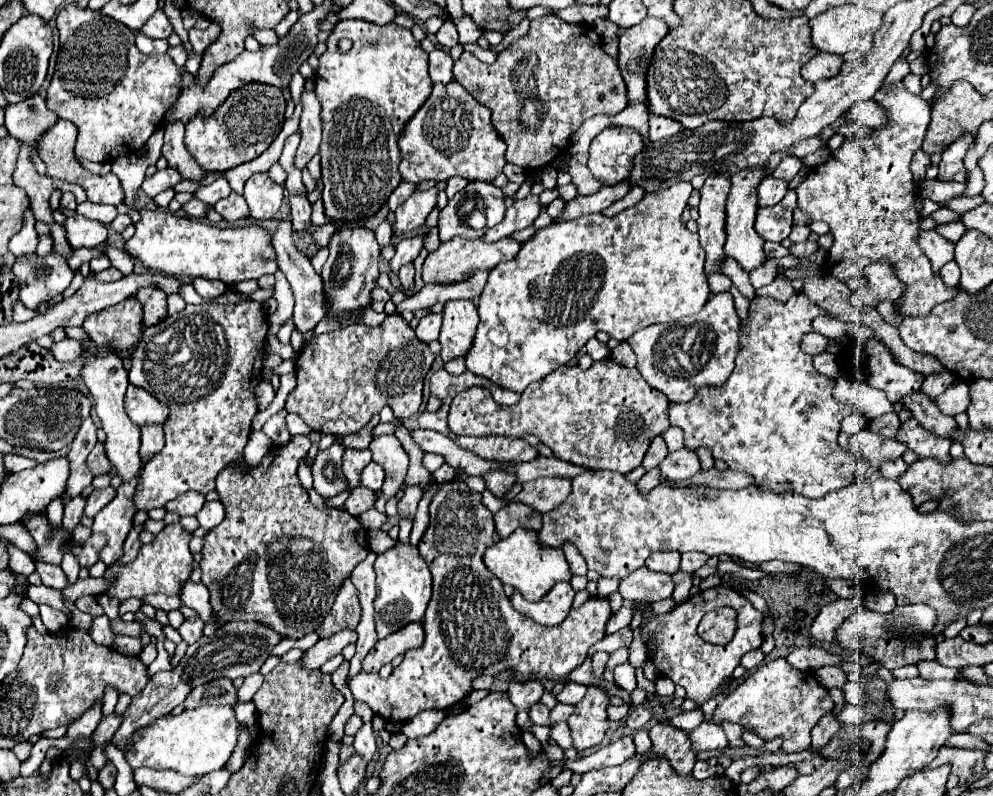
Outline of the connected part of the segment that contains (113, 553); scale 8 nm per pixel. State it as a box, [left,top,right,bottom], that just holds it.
[92,478,138,566]

